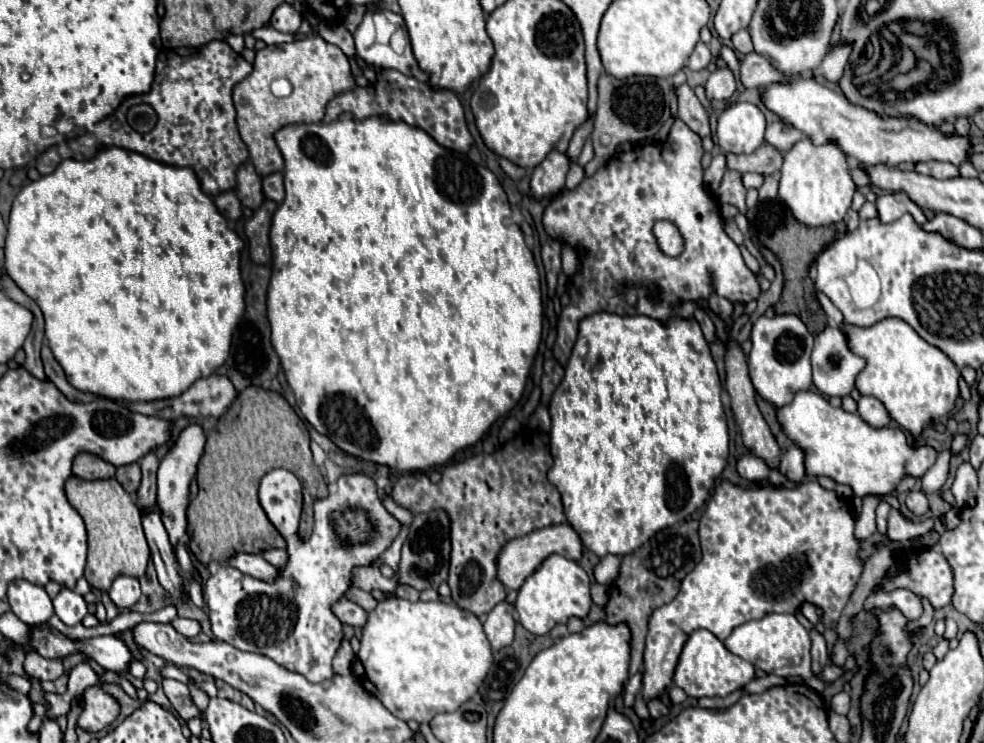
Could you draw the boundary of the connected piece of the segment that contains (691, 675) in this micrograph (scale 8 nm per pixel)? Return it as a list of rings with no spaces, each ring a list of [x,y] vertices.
[[[695,630],[689,634],[689,638],[681,650],[679,662],[675,666],[675,672],[673,672],[673,682],[693,698],[727,696],[727,694],[735,692],[737,688],[743,688],[753,678],[755,678],[753,664],[735,656],[733,652],[729,652],[723,646],[723,642],[709,630]]]

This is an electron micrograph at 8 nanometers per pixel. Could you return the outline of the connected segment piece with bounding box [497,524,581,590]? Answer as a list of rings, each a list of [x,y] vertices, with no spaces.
[[[569,524],[547,526],[547,528],[541,528],[541,530],[535,530],[535,532],[527,534],[527,536],[513,538],[513,540],[505,542],[505,546],[497,554],[497,580],[509,590],[519,590],[523,580],[527,576],[531,576],[531,572],[535,572],[535,568],[547,556],[551,556],[555,552],[569,558],[569,560],[579,560],[581,558],[581,540],[579,540],[577,532]]]

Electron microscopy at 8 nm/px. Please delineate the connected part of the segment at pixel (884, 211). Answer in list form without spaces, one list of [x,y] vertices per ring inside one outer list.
[[[903,192],[881,194],[881,196],[877,198],[875,206],[877,206],[877,216],[879,216],[879,220],[881,220],[883,224],[889,224],[889,222],[897,220],[897,218],[903,216],[903,214],[911,214],[913,220],[915,220],[919,226],[923,226],[925,220],[927,220],[925,214],[923,214],[923,210],[921,210],[915,202],[911,202]]]

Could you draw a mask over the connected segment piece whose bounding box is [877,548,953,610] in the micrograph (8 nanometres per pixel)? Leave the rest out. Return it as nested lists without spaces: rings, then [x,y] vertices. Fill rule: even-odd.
[[[919,548],[919,550],[897,552],[895,560],[903,564],[901,572],[891,576],[891,578],[887,578],[887,576],[881,578],[879,584],[877,584],[879,590],[891,592],[891,590],[897,590],[897,588],[907,588],[917,598],[921,598],[921,600],[927,598],[935,610],[941,610],[941,608],[945,608],[951,602],[951,596],[953,596],[953,574],[951,574],[947,558],[937,548]]]

